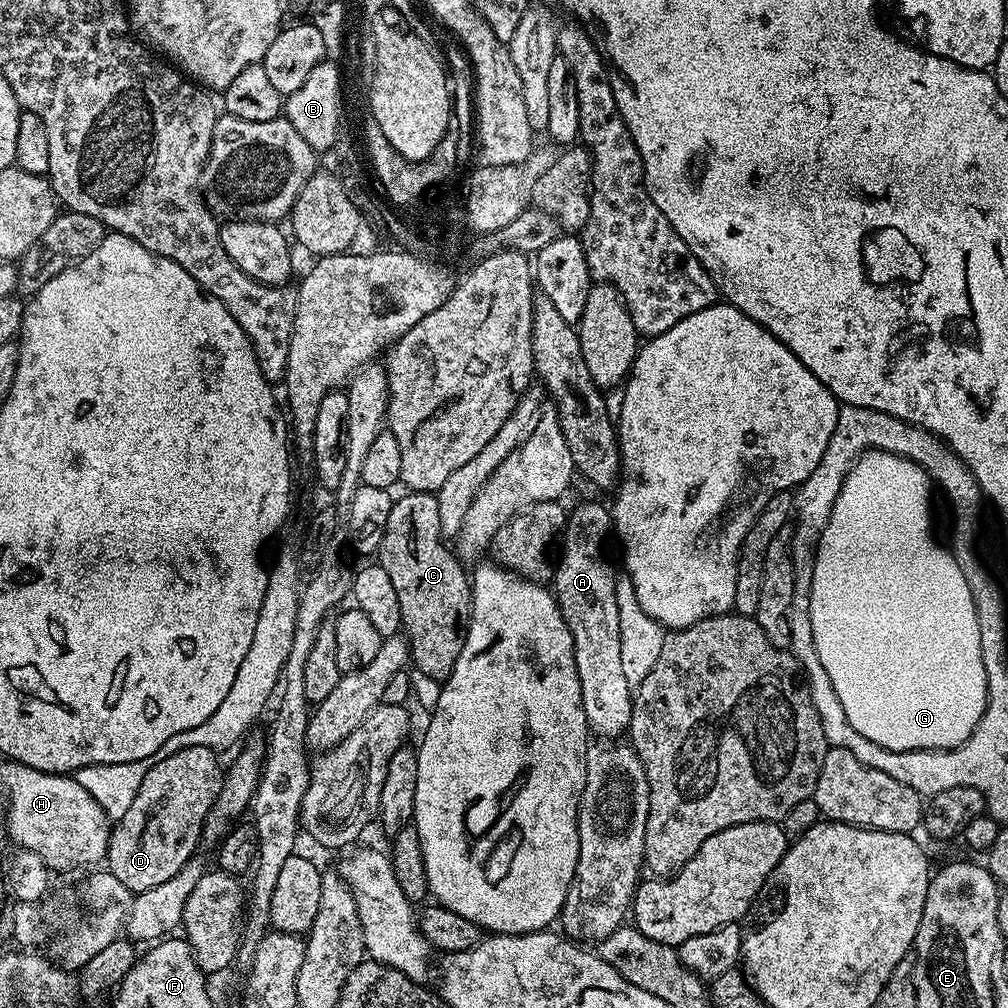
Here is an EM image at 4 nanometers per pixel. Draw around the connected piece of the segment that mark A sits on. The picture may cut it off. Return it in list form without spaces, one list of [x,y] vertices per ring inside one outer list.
[[[588,500],[573,512],[571,509],[566,516],[562,547],[550,581],[556,604],[574,638],[574,662],[578,666],[578,682],[582,686],[582,706],[586,710],[588,727],[600,738],[620,738],[627,733],[634,695],[634,689],[628,685],[622,671],[618,598],[614,598],[618,572],[604,557],[604,543],[608,536],[610,540],[613,532],[611,511],[598,501]]]

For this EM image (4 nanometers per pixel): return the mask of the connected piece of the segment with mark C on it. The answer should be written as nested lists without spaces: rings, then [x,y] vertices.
[[[411,490],[403,494],[401,500],[399,497],[393,503],[390,519],[386,521],[378,563],[386,570],[398,594],[402,628],[410,643],[410,660],[414,668],[416,664],[415,671],[443,682],[454,670],[458,654],[462,654],[472,613],[472,582],[442,530],[436,495]]]

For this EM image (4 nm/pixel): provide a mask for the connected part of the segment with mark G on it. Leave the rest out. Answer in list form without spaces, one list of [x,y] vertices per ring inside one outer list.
[[[879,450],[865,452],[846,474],[820,535],[820,541],[816,544],[814,578],[810,586],[810,622],[814,646],[818,650],[818,658],[822,658],[822,666],[826,666],[826,674],[830,674],[830,682],[834,682],[834,694],[838,694],[838,702],[842,702],[842,710],[846,710],[850,726],[854,726],[858,734],[870,738],[870,742],[878,742],[878,746],[886,746],[886,750],[899,752],[913,752],[923,748],[943,750],[962,746],[962,742],[966,742],[974,734],[988,705],[984,640],[982,635],[980,636],[982,618],[976,613],[976,603],[970,594],[970,586],[955,556],[932,537],[932,492],[934,493],[932,481],[913,460]]]

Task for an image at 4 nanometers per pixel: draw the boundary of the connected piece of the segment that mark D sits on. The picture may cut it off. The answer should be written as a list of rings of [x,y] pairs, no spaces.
[[[190,746],[178,750],[158,762],[142,778],[130,810],[115,821],[108,843],[106,870],[132,893],[145,892],[153,886],[162,886],[201,847],[203,823],[222,789],[225,769],[215,751],[206,746]]]

